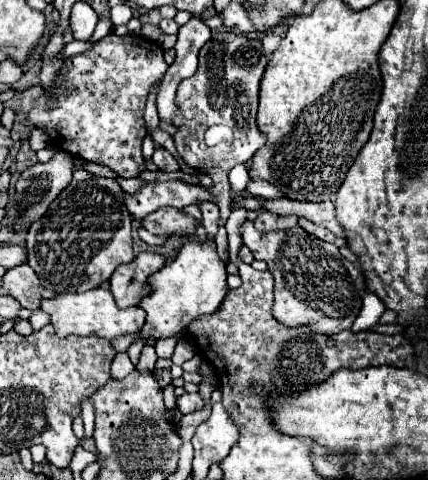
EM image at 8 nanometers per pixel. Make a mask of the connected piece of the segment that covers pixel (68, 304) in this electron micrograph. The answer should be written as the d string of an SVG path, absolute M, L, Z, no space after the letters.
M96 287L96 289L84 291L84 293L60 293L52 299L44 299L44 303L40 307L46 313L50 313L50 323L56 327L58 337L96 335L96 337L104 337L104 339L112 341L116 337L140 331L140 327L144 327L144 319L146 319L144 309L138 305L120 309L114 303L110 289L104 289L104 287Z

